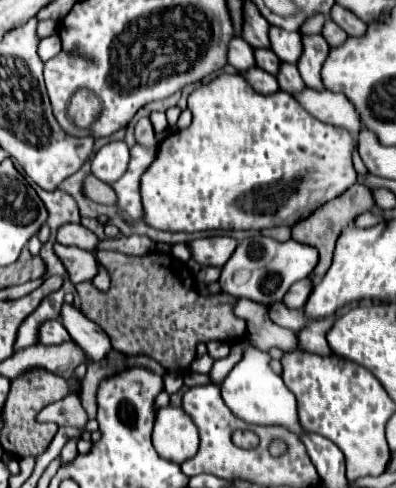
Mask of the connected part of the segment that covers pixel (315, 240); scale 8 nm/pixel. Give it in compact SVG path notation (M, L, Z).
M354 184L354 188L350 188L350 192L346 192L346 196L340 196L338 200L332 200L330 204L324 204L322 208L318 208L318 212L314 212L310 218L298 222L294 228L292 228L292 238L302 242L302 244L308 244L308 246L314 246L318 252L320 252L320 262L318 266L312 270L310 274L310 280L312 284L320 282L324 278L324 274L328 272L330 264L332 264L332 254L334 254L334 246L336 246L336 240L338 236L342 234L344 228L348 228L350 224L354 224L354 220L364 214L364 212L370 212L374 208L374 196L372 192L362 186L362 184Z

